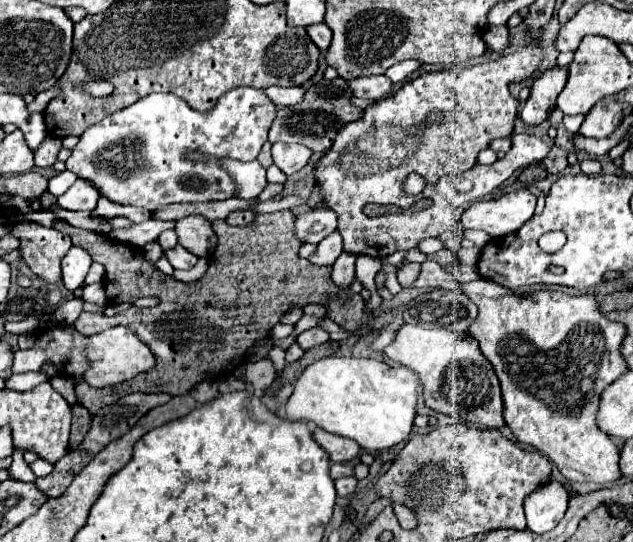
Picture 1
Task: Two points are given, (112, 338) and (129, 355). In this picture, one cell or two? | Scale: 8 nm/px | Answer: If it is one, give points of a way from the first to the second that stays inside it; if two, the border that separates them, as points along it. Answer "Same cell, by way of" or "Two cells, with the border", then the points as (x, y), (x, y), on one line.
Same cell, by way of (122, 347)

